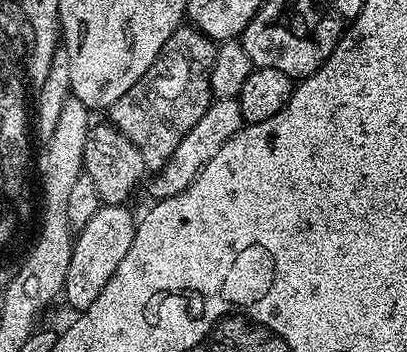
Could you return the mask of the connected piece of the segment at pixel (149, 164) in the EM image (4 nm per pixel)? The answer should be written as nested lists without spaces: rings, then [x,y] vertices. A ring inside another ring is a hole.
[[[179,26],[174,31],[174,36],[168,38],[168,42],[164,42],[154,65],[138,79],[132,90],[128,90],[128,94],[116,98],[116,102],[108,110],[109,123],[118,128],[120,134],[124,134],[124,138],[128,138],[132,146],[136,146],[136,150],[140,150],[147,169],[165,169],[176,146],[180,146],[184,134],[188,134],[188,130],[192,130],[192,126],[196,126],[196,122],[200,122],[200,118],[204,118],[204,114],[210,109],[210,68],[214,64],[215,51],[215,41],[209,36],[205,36],[193,26]]]

